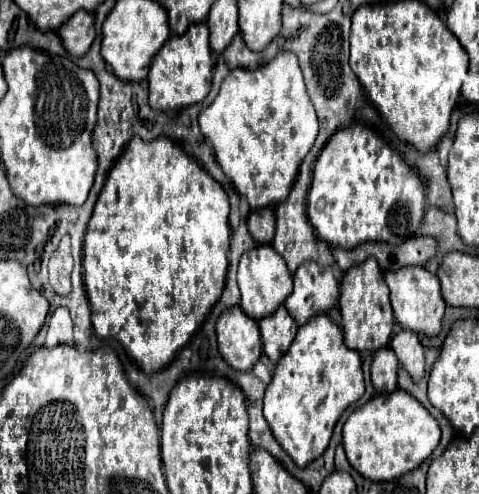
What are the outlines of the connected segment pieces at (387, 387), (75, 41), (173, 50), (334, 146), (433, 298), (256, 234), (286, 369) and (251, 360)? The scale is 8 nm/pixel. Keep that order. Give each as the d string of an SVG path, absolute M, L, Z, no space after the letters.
M381 348L375 352L371 366L371 382L379 394L389 394L397 388L399 362L391 348Z
M77 12L73 14L59 30L57 30L65 50L73 56L85 56L85 52L91 48L95 40L95 28L93 28L93 14L89 12Z
M191 24L185 36L173 36L157 52L149 70L149 106L153 110L181 110L201 102L211 90L213 60L209 48L209 30L205 24Z
M349 124L331 136L317 158L317 168L313 170L313 182L307 196L307 214L317 236L335 248L353 250L355 246L373 240L401 244L417 234L425 214L425 196L427 186L423 178L401 160L395 148L391 148L371 128L363 124Z
M405 266L401 270L387 272L385 282L389 286L389 298L391 298L395 320L403 328L423 334L427 338L433 338L441 332L447 304L445 300L441 300L441 284L437 280L437 274L431 274L423 266Z
M257 208L247 220L249 232L257 244L271 244L275 236L275 214L271 208Z
M319 314L299 328L291 348L279 360L265 392L263 414L281 448L299 468L305 468L325 452L343 410L363 394L365 384L357 350L345 346L341 328L327 314Z
M239 306L229 308L217 320L217 344L223 360L239 372L251 370L263 354L259 324Z

